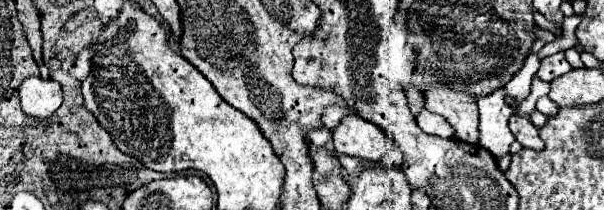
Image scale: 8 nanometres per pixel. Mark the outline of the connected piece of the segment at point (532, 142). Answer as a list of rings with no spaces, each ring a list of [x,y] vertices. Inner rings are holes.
[[[512,115],[510,117],[510,131],[522,147],[534,149],[534,151],[544,149],[544,141],[540,139],[538,129],[532,125],[532,121],[526,115]]]

